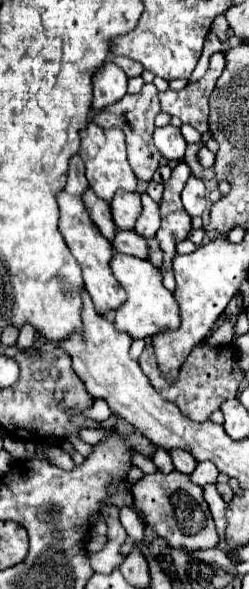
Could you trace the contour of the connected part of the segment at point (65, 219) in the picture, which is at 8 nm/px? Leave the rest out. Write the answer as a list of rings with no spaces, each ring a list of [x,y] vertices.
[[[59,192],[57,194],[57,202],[61,208],[61,218],[59,218],[59,230],[73,254],[73,258],[81,264],[83,268],[83,280],[85,280],[85,288],[97,308],[97,312],[105,314],[109,310],[117,310],[123,302],[125,302],[125,290],[121,288],[121,284],[117,284],[117,280],[111,276],[111,268],[109,268],[109,260],[113,256],[113,246],[109,240],[105,240],[101,236],[101,232],[97,230],[97,226],[93,224],[93,220],[89,218],[83,200],[77,196],[69,196],[67,192]]]

